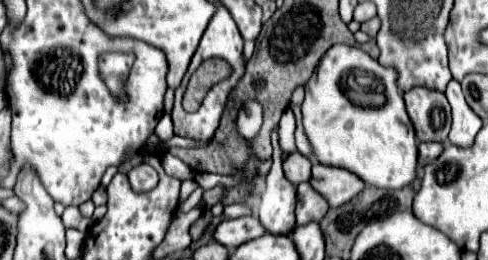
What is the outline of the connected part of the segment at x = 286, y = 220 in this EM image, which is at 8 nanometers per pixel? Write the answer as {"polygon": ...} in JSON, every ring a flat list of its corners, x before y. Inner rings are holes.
{"polygon":[[273,144,273,164,267,174,267,188,263,192,263,202,259,208,259,220,269,234,293,232,295,224,295,186,285,180,281,172,283,150,279,144]]}

